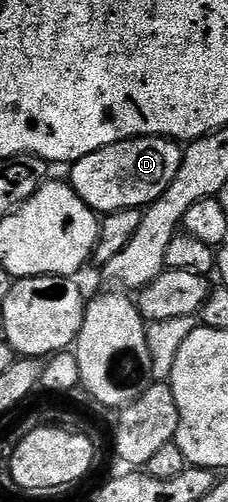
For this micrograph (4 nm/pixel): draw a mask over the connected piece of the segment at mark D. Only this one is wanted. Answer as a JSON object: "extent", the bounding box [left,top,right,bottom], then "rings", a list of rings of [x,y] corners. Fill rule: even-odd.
{"extent":[68,136,183,214],"rings":[[[138,136],[135,140],[121,140],[112,146],[104,146],[84,158],[75,160],[69,165],[68,183],[70,189],[79,196],[93,212],[109,214],[119,212],[125,208],[145,209],[168,190],[172,178],[176,178],[176,170],[180,170],[183,149],[173,140],[167,140],[164,136]]]}

